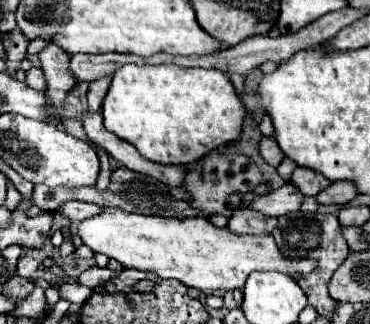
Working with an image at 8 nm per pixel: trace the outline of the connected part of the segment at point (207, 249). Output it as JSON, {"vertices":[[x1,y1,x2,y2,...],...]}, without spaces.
{"vertices":[[106,208,106,212,82,220,78,234,94,252,118,260,124,268,154,272,160,278,172,278,196,290,242,290,250,272,264,270,278,270,296,280,306,278,316,266,314,260,292,262,284,258,272,236,232,234,228,228,216,228,202,216,166,220,160,216,128,214,118,208]]}

